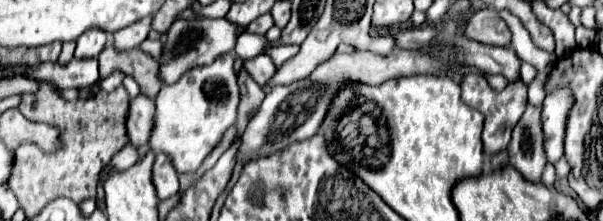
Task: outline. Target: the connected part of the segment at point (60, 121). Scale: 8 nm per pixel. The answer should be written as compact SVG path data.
M38 82L38 90L22 94L18 110L24 118L32 122L44 122L60 128L66 156L66 172L58 172L58 188L52 198L70 198L74 204L82 204L88 198L96 196L98 180L102 168L112 160L112 156L128 144L126 136L126 108L130 96L126 88L118 86L114 92L98 92L96 98L90 98L90 104L82 100L66 100L60 96L58 88L52 82Z

